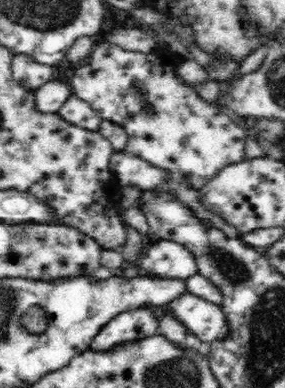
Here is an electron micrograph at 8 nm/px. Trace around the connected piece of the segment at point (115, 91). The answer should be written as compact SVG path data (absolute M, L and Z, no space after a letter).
M101 43L91 53L89 63L73 73L70 90L86 101L101 120L115 123L127 132L127 153L170 173L170 180L157 190L175 195L210 227L221 229L231 238L238 237L235 226L211 212L199 197L207 181L221 169L247 159L244 146L249 135L215 105L195 95L193 88L183 85L173 75L173 67L166 64L164 53L132 53L112 43Z

